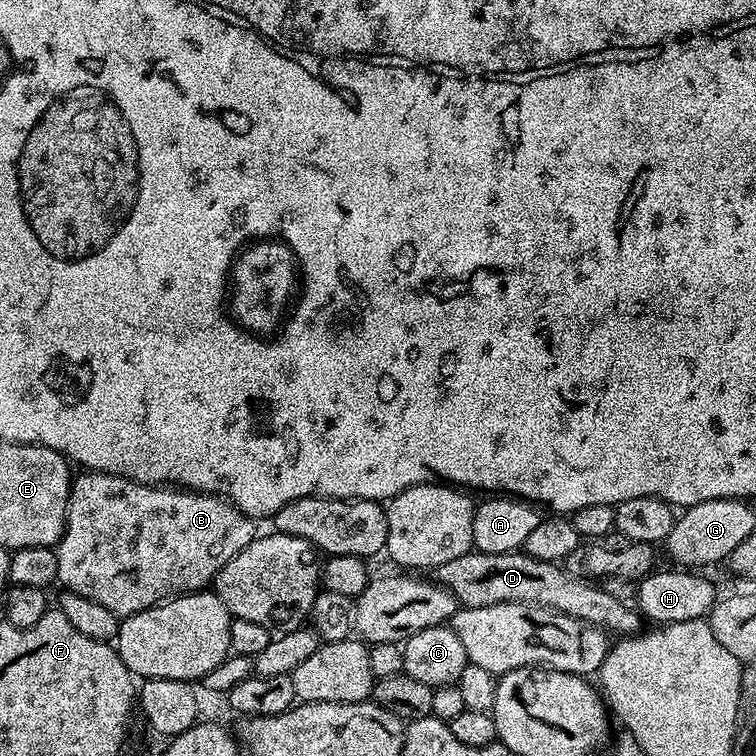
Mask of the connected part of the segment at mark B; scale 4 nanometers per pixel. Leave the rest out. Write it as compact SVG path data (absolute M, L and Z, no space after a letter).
M81 471L73 479L70 498L68 499L68 513L64 523L64 535L60 538L60 543L55 545L56 557L58 558L58 574L56 575L61 589L78 594L82 598L90 598L90 602L99 602L101 606L106 606L106 610L114 610L114 614L121 618L133 616L147 608L153 608L155 604L161 603L171 597L199 592L207 589L215 581L218 570L234 558L258 535L257 521L248 516L242 510L238 510L231 500L219 494L205 494L191 490L181 490L176 486L157 486L155 484L139 484L133 480L128 480L125 476L115 476L105 472Z

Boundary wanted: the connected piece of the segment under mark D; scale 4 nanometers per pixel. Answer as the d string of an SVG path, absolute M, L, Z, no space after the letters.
M473 550L443 563L436 570L436 578L466 608L495 604L537 604L540 608L549 608L593 624L609 634L620 632L616 634L626 637L641 631L642 617L639 611L633 610L625 601L614 598L614 594L606 594L602 586L573 576L567 567L559 563L542 562L523 550L506 554L486 554Z

